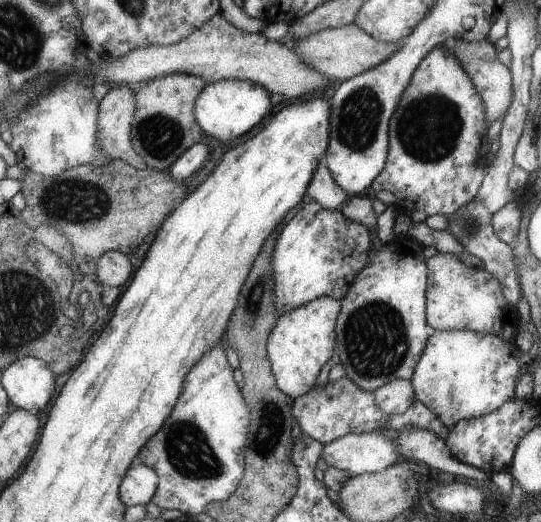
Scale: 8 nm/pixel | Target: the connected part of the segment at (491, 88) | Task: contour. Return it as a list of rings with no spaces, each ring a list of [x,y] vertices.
[[[458,39],[443,43],[442,46],[449,49],[450,53],[457,58],[459,65],[465,70],[469,79],[477,88],[485,106],[487,121],[493,123],[503,113],[507,112],[511,103],[511,95],[513,95],[512,73],[497,58],[498,52],[495,50],[495,45],[489,42],[488,39],[480,42],[468,42],[464,39]]]

